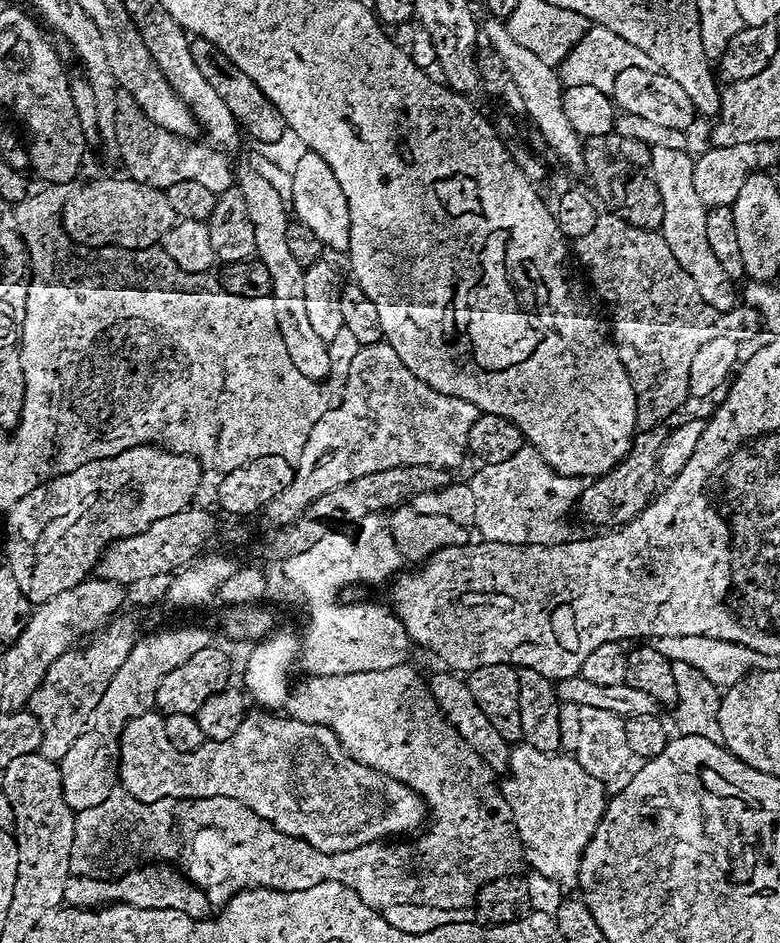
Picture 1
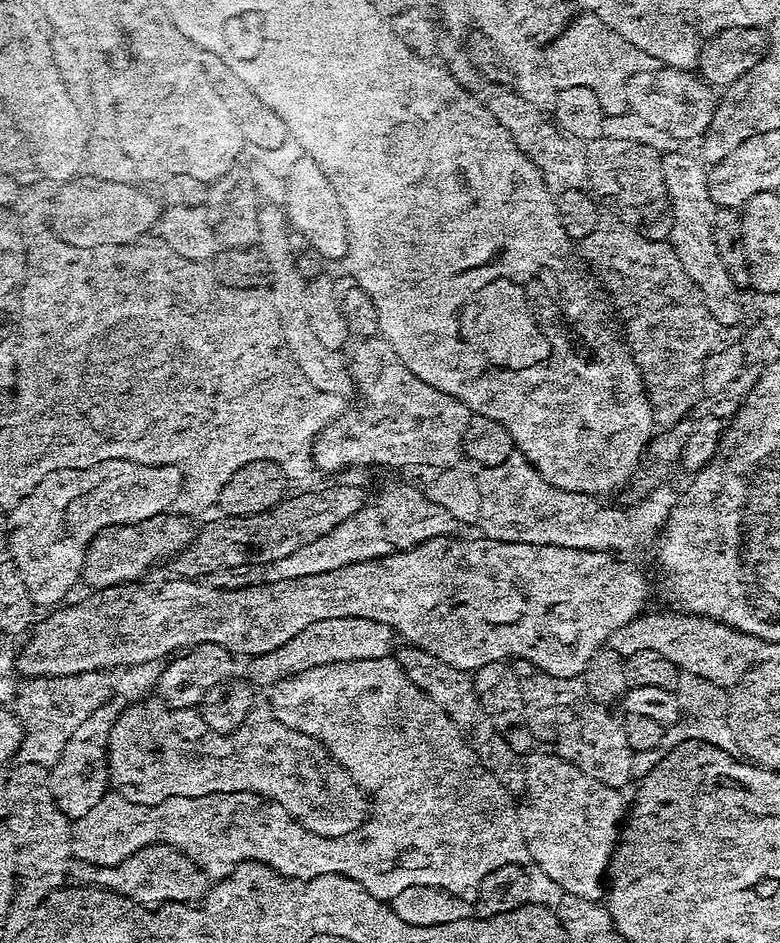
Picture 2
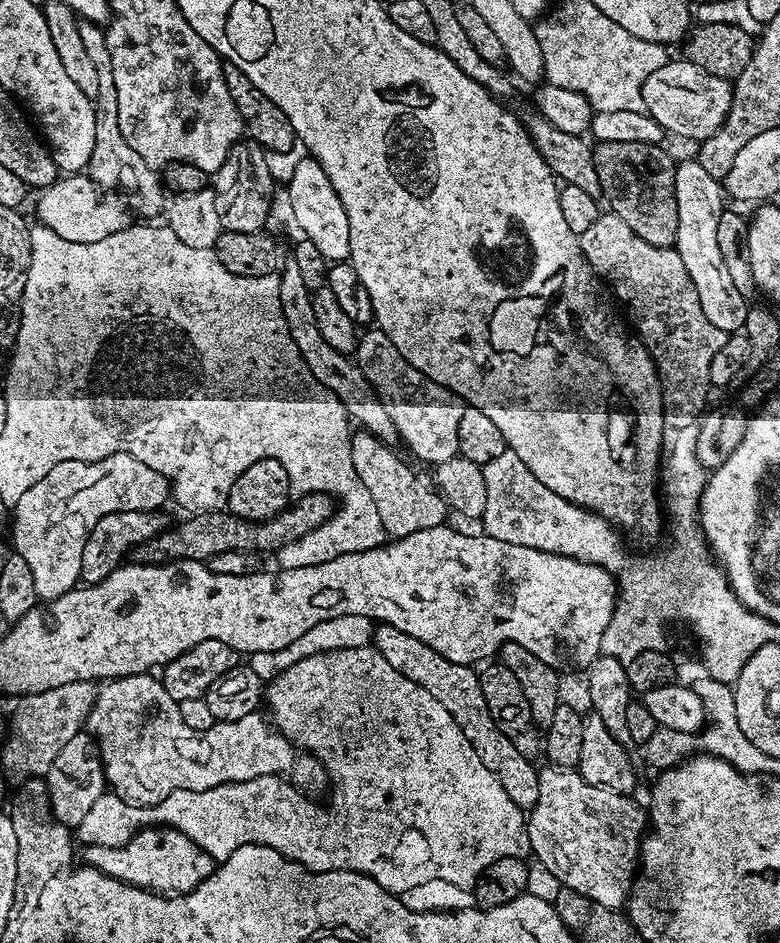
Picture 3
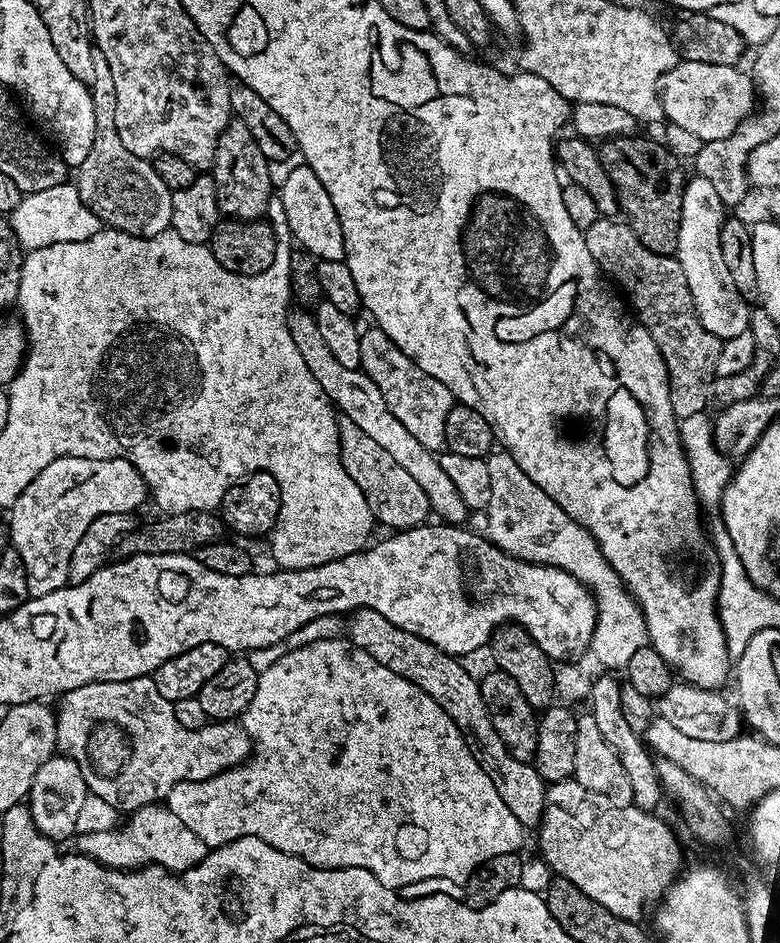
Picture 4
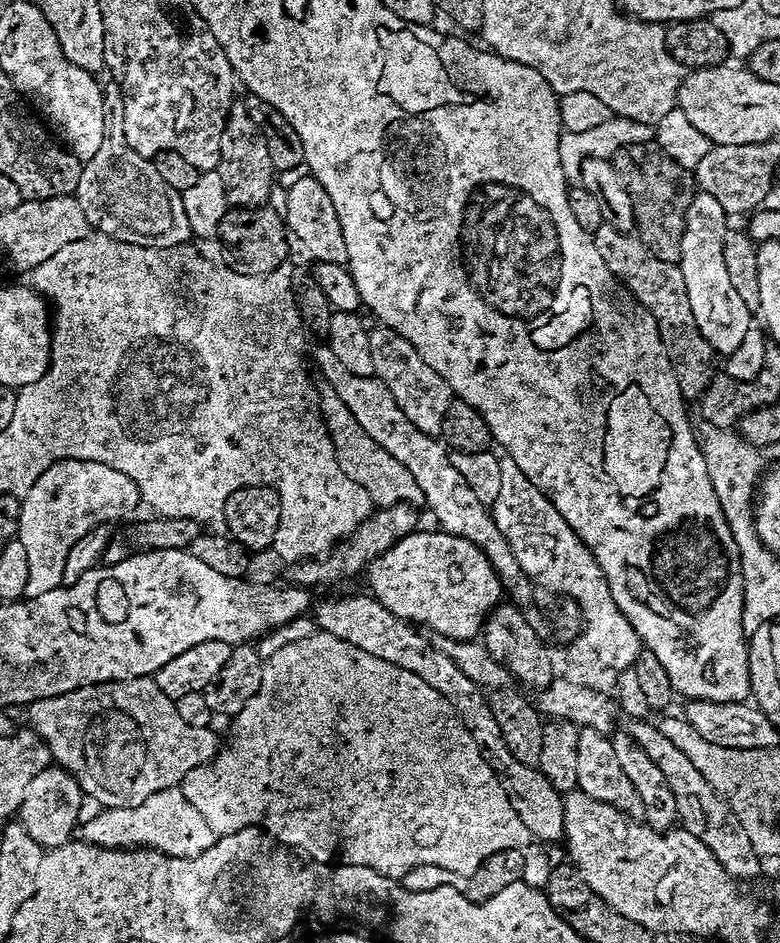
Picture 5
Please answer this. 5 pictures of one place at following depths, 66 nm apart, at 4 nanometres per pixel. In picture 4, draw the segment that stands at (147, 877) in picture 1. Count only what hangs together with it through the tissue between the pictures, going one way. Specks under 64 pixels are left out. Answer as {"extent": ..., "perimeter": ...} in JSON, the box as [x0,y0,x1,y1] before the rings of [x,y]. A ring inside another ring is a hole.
{"extent":[74,803,210,874],"perimeter":[[[163,803],[146,804],[129,816],[132,817],[125,824],[123,821],[117,827],[79,833],[74,840],[75,851],[91,856],[99,864],[106,864],[110,868],[134,870],[139,866],[159,866],[174,874],[182,874],[185,869],[196,867],[210,851],[202,838],[198,838],[198,834],[194,834],[194,830]]]}

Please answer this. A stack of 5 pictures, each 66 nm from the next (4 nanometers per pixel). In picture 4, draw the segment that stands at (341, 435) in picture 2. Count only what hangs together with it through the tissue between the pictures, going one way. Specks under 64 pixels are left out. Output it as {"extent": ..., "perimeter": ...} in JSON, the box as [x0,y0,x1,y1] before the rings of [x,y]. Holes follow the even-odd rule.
{"extent":[358,326,454,449],"perimeter":[[[369,326],[364,336],[362,332],[358,347],[359,367],[376,383],[378,390],[382,390],[382,398],[386,398],[394,418],[398,418],[402,426],[406,426],[406,430],[410,430],[414,438],[418,438],[418,442],[427,448],[443,449],[454,403],[447,386],[423,372],[380,328]]]}

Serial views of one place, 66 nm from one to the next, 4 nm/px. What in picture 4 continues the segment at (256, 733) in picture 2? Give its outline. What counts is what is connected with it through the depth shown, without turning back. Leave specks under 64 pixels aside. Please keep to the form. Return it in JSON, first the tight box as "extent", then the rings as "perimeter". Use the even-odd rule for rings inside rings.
{"extent":[56,676,253,810],"perimeter":[[[151,676],[133,680],[99,680],[63,693],[56,713],[56,746],[63,755],[78,762],[89,793],[110,802],[117,810],[135,810],[160,802],[175,784],[183,780],[208,780],[253,755],[252,737],[240,722],[212,722],[209,728],[195,732],[180,720],[164,713],[165,701],[158,694]]]}

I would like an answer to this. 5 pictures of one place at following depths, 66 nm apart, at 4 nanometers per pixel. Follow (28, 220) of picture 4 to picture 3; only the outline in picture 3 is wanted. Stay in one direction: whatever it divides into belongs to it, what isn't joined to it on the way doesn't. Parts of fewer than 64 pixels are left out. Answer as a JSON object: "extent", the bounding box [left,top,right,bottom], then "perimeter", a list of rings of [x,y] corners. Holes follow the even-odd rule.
{"extent":[36,174,130,242],"perimeter":[[[68,174],[57,178],[49,188],[43,189],[39,196],[36,216],[40,220],[37,221],[66,242],[102,242],[102,238],[110,238],[110,234],[118,234],[130,224],[127,207],[115,195],[97,188],[87,174]]]}

